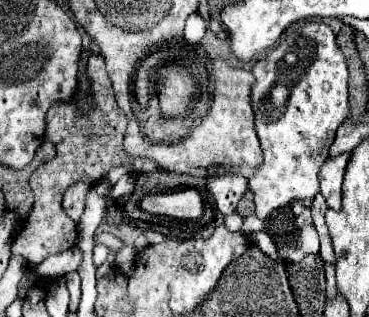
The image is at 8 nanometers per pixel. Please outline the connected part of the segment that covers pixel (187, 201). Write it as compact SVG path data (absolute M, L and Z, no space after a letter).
M195 188L159 194L159 216L195 220L203 214L203 200Z

